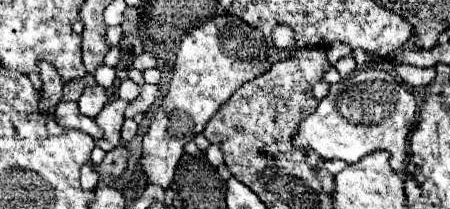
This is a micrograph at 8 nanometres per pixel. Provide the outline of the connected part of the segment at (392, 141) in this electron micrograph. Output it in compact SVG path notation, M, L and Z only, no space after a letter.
M366 67L330 85L328 95L318 103L316 111L298 125L292 145L298 149L308 147L322 159L342 159L346 163L356 163L364 155L382 149L390 153L392 169L402 171L408 157L408 133L414 125L414 109L414 95L394 75Z

